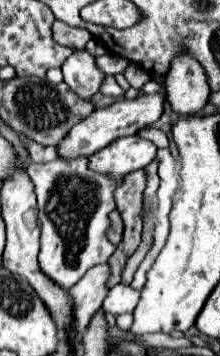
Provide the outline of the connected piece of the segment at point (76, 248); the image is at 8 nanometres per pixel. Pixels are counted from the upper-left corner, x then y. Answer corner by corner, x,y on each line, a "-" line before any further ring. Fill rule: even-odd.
85,156
77,158
59,158
47,164
29,164
27,174
35,184
37,204
39,204
39,224
41,224
41,252
39,252
39,268
49,280
53,280
59,288
71,288
81,280
81,276
95,264
105,264
113,254
115,246
107,240
105,232
109,228
109,212
115,210
113,192
117,184
107,176
91,172

